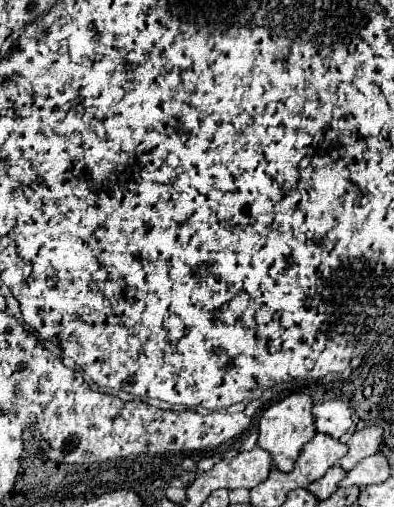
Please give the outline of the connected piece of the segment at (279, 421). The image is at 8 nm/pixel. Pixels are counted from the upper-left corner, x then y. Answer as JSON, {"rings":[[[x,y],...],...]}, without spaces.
{"rings":[[[293,393],[293,395],[287,395],[285,399],[281,399],[279,403],[267,407],[263,411],[263,415],[261,415],[261,421],[259,421],[259,441],[257,441],[257,445],[271,455],[273,465],[279,471],[283,471],[283,473],[287,473],[287,471],[293,469],[295,455],[315,435],[311,407],[313,407],[313,399],[309,395],[305,395],[305,393]]]}

